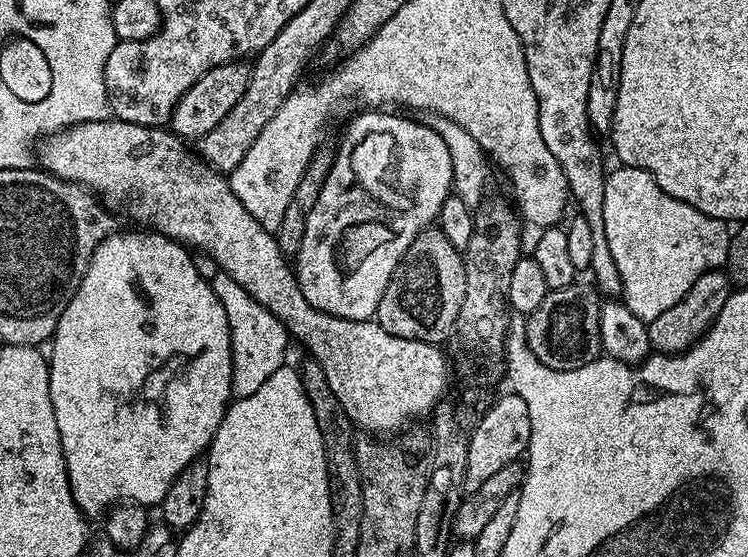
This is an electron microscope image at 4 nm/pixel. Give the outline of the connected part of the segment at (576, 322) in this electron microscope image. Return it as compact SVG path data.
M575 282L564 289L549 291L548 296L542 298L542 306L531 312L524 322L526 342L534 358L554 370L574 370L599 360L602 353L597 311L598 292L595 287L587 288L581 282Z

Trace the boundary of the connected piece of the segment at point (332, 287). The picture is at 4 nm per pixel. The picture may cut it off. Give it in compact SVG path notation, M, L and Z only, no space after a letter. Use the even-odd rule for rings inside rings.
M364 110L361 116L356 116L348 124L344 137L340 140L340 149L335 149L332 157L332 169L328 171L326 182L318 194L318 202L314 202L314 210L310 210L310 218L306 218L306 234L302 234L302 246L294 258L296 281L300 284L306 302L310 302L320 312L334 314L347 320L370 320L378 310L378 302L382 302L382 294L386 294L386 286L391 282L398 262L410 250L414 238L425 228L437 223L442 202L453 195L452 163L450 150L446 150L446 142L427 123L419 124L416 120L407 120L404 116L395 116L392 110Z

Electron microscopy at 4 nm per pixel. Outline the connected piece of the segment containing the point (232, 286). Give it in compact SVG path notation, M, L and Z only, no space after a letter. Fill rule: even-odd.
M217 271L210 283L226 312L227 325L230 326L232 395L235 399L250 397L275 370L285 365L285 350L290 343L288 331L276 315L266 310L232 276Z

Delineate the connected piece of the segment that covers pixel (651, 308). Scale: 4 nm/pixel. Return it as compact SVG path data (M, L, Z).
M621 165L607 173L604 181L603 212L604 228L608 246L619 276L621 276L621 297L627 308L644 323L652 323L665 317L671 306L690 290L702 273L715 271L728 261L731 231L729 225L720 219L702 214L689 203L671 198L648 171L638 167Z

